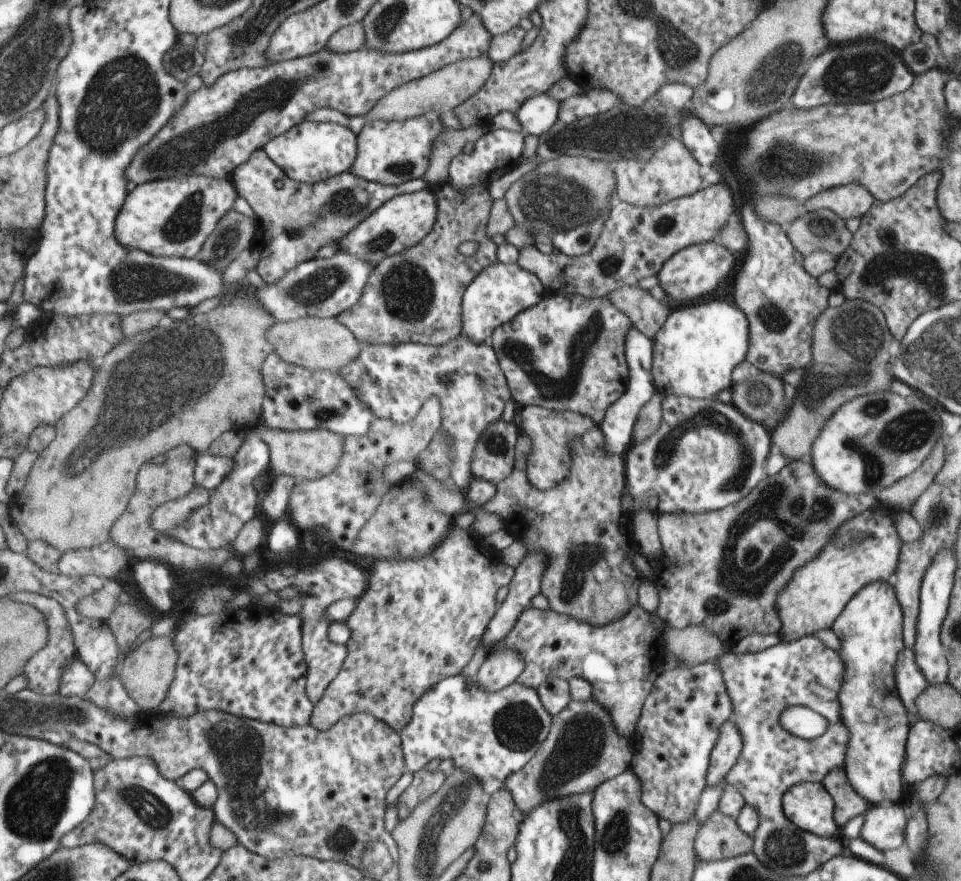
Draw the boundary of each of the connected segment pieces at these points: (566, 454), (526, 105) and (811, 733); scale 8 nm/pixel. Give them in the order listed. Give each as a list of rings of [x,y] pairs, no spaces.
[[[527,405],[520,408],[518,415],[520,416],[518,432],[527,436],[532,443],[531,452],[526,456],[526,477],[530,484],[540,491],[557,487],[570,474],[572,444],[569,437],[579,437],[589,428],[599,429],[589,417],[581,417],[579,413],[571,411],[554,411]]]
[[[541,93],[525,100],[514,112],[520,129],[525,135],[541,136],[558,120],[560,103],[553,97]]]
[[[801,706],[786,708],[780,715],[780,724],[787,731],[804,739],[817,738],[828,728],[825,717]]]

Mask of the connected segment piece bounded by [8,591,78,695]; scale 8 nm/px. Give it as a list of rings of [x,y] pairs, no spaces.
[[[21,591],[16,592],[15,594],[11,593],[8,598],[15,599],[17,603],[34,604],[35,608],[38,608],[47,616],[47,622],[50,627],[47,646],[42,648],[38,654],[34,655],[34,658],[27,663],[24,675],[28,678],[26,686],[33,690],[33,692],[40,695],[58,694],[64,670],[73,659],[78,658],[74,643],[74,632],[72,631],[66,608],[63,608],[63,605],[53,597],[45,596],[44,594],[33,591]]]

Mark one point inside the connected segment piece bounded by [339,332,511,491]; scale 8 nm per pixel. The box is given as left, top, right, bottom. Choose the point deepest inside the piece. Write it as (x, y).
(464, 375)

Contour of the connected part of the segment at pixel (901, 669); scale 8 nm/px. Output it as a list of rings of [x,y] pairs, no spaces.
[[[903,648],[898,652],[897,666],[894,668],[894,689],[901,698],[907,718],[915,724],[919,718],[916,716],[914,698],[926,688],[926,678],[923,678],[914,663],[912,648]]]

